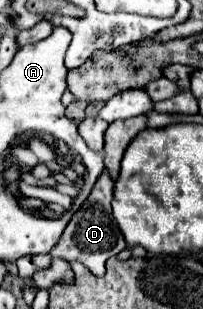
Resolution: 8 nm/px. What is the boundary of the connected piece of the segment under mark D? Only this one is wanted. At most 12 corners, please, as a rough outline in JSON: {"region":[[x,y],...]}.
{"region":[[103,169],[51,255],[103,275],[127,247]]}

